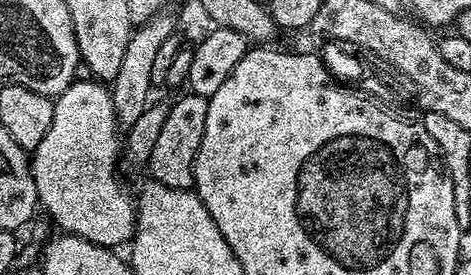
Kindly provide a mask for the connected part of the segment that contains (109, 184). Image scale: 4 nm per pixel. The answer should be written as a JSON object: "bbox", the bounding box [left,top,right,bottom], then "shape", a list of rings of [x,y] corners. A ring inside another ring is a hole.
{"bbox":[30,80,138,248],"shape":[[[75,80],[64,93],[54,98],[52,124],[44,140],[40,140],[38,147],[32,151],[30,171],[36,184],[38,205],[43,211],[46,209],[47,216],[59,226],[57,229],[61,233],[75,234],[92,244],[122,248],[134,236],[134,225],[138,219],[136,198],[118,175],[118,158],[120,162],[124,154],[124,138],[110,91],[97,80],[89,81]]]}

